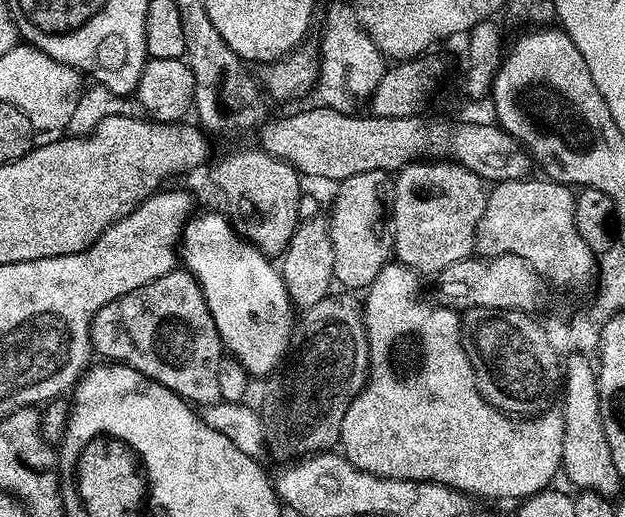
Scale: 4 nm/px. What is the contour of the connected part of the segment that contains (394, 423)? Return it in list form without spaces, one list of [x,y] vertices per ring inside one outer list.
[[[390,261],[385,268],[375,277],[375,281],[364,292],[363,318],[365,320],[365,332],[369,338],[369,377],[365,388],[351,401],[347,413],[343,417],[341,426],[341,442],[343,454],[350,459],[359,469],[367,473],[375,473],[379,477],[395,477],[396,479],[414,479],[415,481],[435,481],[448,487],[454,487],[457,491],[463,491],[467,495],[481,499],[517,499],[524,501],[530,495],[538,495],[546,490],[549,483],[561,471],[561,450],[563,449],[563,421],[560,417],[553,419],[541,419],[545,417],[510,417],[497,407],[492,407],[486,401],[475,385],[475,369],[471,369],[471,361],[467,357],[465,347],[461,343],[462,316],[452,307],[442,307],[436,301],[421,299],[422,276],[413,271],[404,263]]]

